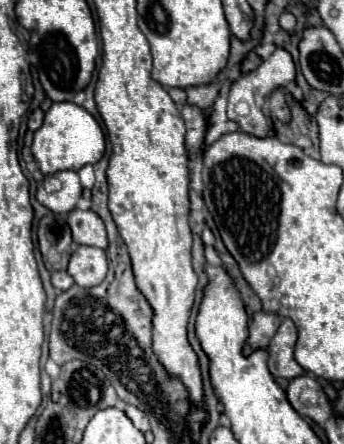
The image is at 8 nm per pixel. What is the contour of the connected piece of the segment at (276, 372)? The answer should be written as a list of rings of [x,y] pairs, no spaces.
[[[284,319],[274,339],[268,345],[268,353],[270,353],[268,369],[274,377],[294,379],[304,373],[304,369],[294,359],[294,345],[296,345],[296,327],[292,319]]]

